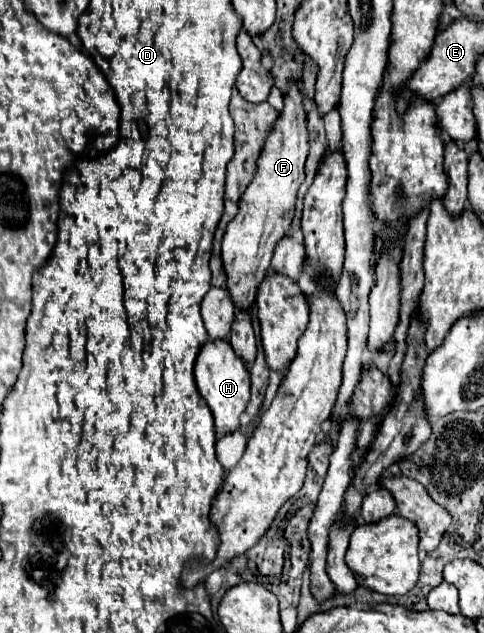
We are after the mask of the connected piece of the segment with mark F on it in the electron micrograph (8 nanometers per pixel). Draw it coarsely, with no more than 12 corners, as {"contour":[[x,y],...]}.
{"contour":[[304,89],[284,93],[238,217],[222,239],[236,309],[230,343],[248,365],[248,309],[306,179]]}

